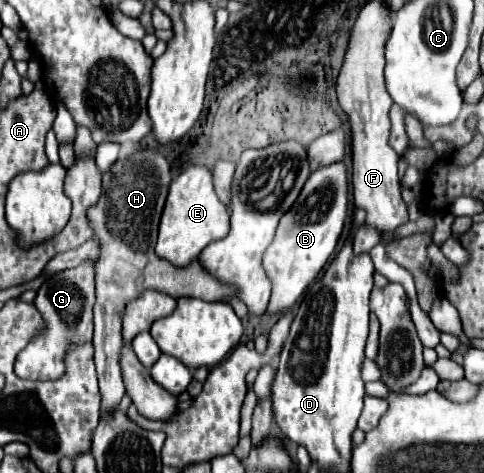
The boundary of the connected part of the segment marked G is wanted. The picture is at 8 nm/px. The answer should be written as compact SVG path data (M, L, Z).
M82 263L74 269L52 275L36 291L34 305L46 321L46 329L30 341L30 345L20 351L16 359L16 375L20 379L58 379L64 373L64 355L70 345L92 341L92 307L94 307L94 265Z

